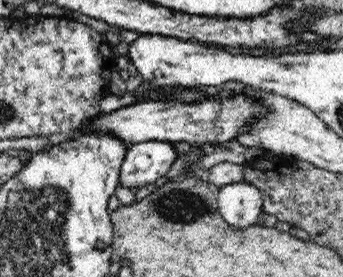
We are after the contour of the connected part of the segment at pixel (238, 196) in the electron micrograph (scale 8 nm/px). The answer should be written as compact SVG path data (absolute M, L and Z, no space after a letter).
M230 183L216 191L217 205L223 219L237 230L256 224L261 215L263 196L259 188L243 183Z

